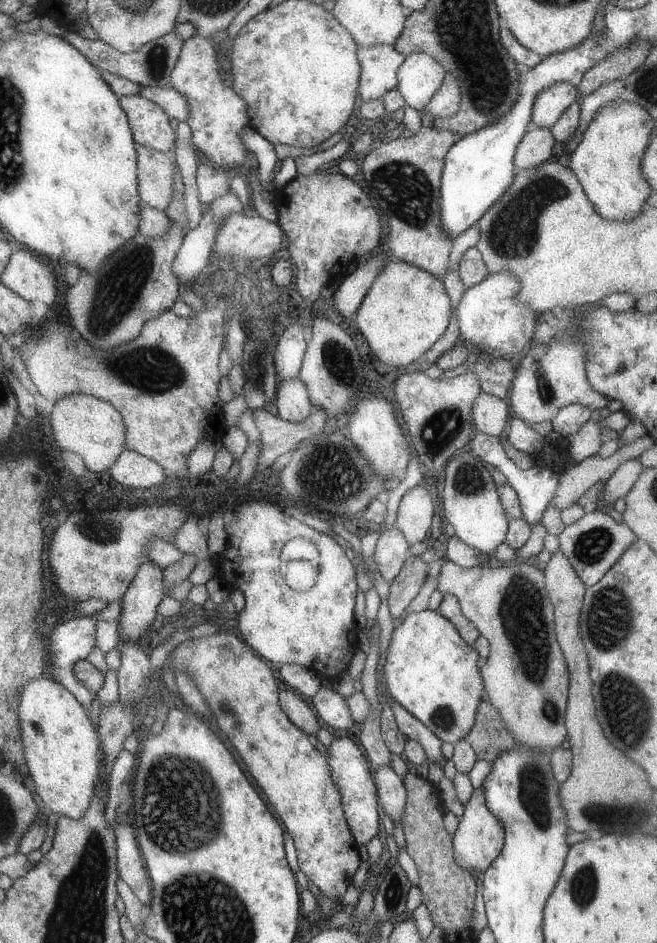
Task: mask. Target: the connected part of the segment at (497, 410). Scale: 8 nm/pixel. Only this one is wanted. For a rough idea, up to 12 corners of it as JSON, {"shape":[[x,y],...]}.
{"shape":[[480,391],[471,406],[475,430],[498,437],[507,423],[503,400]]}

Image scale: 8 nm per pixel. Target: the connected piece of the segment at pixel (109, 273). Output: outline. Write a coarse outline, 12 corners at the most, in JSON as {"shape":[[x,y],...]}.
{"shape":[[185,232],[135,233],[65,290],[95,350],[137,338],[177,300]]}

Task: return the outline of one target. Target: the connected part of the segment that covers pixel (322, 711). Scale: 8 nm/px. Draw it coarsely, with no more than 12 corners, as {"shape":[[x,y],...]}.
{"shape":[[319,685],[314,712],[331,728],[347,730],[348,704],[332,688]]}

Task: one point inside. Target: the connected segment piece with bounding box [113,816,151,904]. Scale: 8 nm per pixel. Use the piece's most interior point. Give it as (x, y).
(130, 865)

